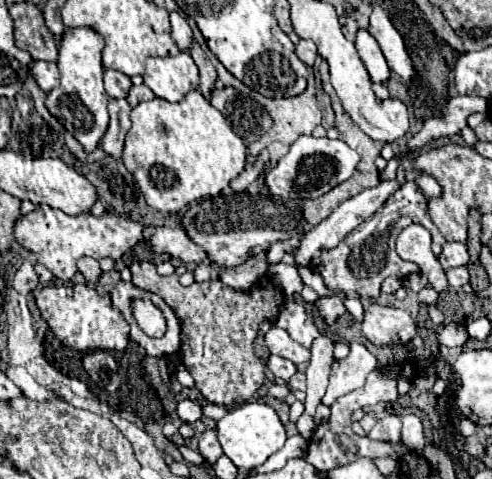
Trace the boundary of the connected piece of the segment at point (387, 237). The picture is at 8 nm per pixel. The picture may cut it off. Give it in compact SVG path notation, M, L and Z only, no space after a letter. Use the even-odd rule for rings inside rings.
M407 181L405 185L401 185L397 189L397 193L393 193L385 205L381 209L377 209L369 219L365 219L357 229L353 229L335 249L329 249L325 253L321 253L319 257L315 257L311 261L311 269L315 273L319 273L325 281L325 285L329 285L331 289L341 289L345 291L349 297L361 297L361 299L377 299L379 297L379 291L381 291L381 283L385 277L399 277L399 279L405 279L407 275L419 271L419 267L415 263L409 263L409 261L403 261L397 253L395 253L395 239L399 235L399 231L411 223L419 223L423 225L425 229L435 229L433 221L429 219L427 215L427 199L425 195L421 193L421 189L415 185L415 181Z

